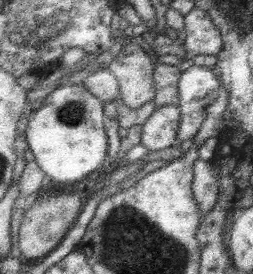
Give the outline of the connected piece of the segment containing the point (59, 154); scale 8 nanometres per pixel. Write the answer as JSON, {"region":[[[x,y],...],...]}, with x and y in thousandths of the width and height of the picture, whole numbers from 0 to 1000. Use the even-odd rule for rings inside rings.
{"region":[[[261,292],[162,365],[158,391],[134,401],[107,438],[99,504],[134,566],[134,588],[174,628],[186,664],[269,679],[411,602],[427,529],[411,434],[407,369],[375,358],[324,303],[289,307]]]}

